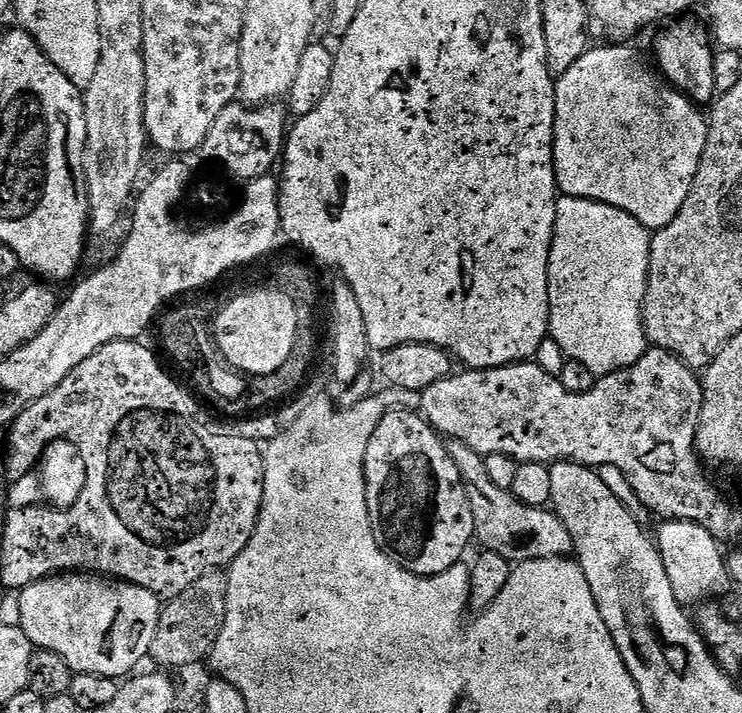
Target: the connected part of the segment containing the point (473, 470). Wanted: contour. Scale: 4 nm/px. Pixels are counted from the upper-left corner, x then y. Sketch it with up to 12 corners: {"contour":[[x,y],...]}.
{"contour":[[446,444],[474,540],[509,562],[573,555],[570,530],[490,482],[484,457]]}

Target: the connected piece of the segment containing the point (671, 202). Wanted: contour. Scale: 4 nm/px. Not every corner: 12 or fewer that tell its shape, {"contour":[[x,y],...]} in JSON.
{"contour":[[632,46],[555,81],[563,195],[649,230],[682,210],[709,121]]}

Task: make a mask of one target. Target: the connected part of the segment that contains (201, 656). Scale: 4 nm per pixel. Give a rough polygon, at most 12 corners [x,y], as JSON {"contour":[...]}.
{"contour":[[202,574],[160,609],[150,660],[207,661],[226,622],[228,578]]}

